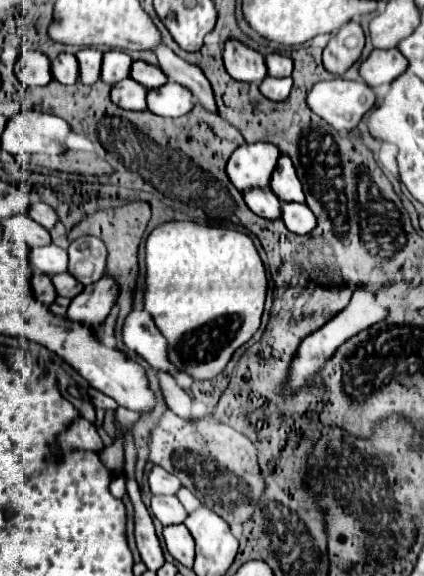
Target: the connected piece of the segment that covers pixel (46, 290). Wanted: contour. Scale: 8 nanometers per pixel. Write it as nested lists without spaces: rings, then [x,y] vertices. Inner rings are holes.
[[[32,275],[30,283],[32,283],[32,293],[34,293],[34,297],[40,303],[44,303],[44,305],[54,303],[56,289],[54,289],[54,285],[52,285],[52,281],[50,281],[48,275]]]

